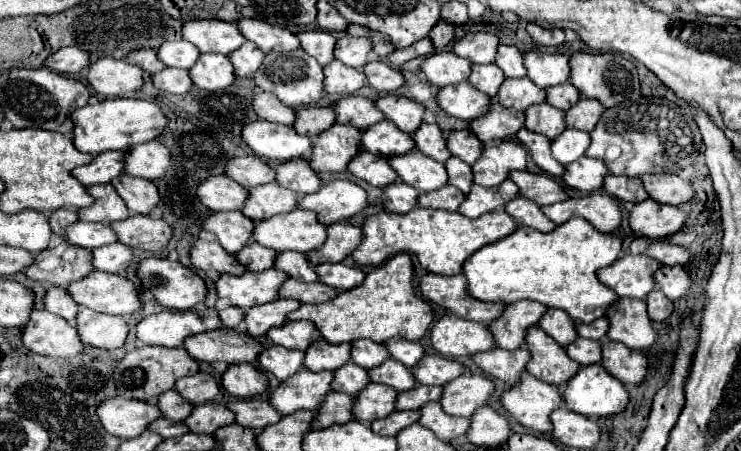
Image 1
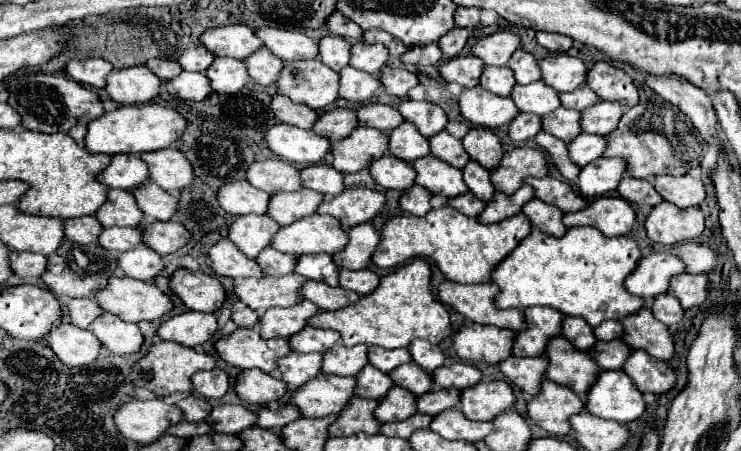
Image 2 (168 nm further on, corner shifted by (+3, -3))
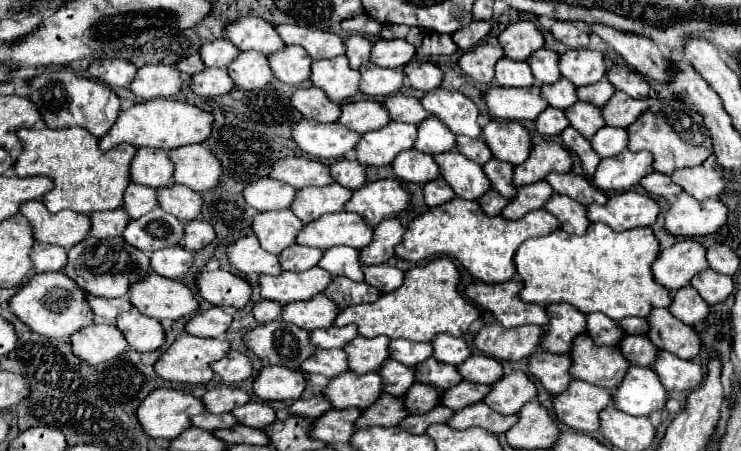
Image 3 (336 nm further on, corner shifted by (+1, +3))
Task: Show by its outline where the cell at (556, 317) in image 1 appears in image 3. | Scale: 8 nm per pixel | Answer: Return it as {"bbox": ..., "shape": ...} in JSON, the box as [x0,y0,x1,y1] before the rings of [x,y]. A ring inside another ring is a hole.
{"bbox":[586,314,624,346],"shape":[[[588,314],[586,316],[586,332],[594,340],[594,344],[602,344],[602,346],[616,346],[624,336],[618,322],[610,320],[604,314]]]}

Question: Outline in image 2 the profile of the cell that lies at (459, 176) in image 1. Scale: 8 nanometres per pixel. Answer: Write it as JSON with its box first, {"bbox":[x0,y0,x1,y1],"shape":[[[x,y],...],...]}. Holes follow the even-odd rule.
{"bbox":[464,160,496,202],"shape":[[[470,160],[468,166],[464,168],[464,182],[468,182],[470,192],[476,194],[476,198],[490,202],[496,194],[496,188],[490,180],[490,170],[480,166],[476,160]]]}

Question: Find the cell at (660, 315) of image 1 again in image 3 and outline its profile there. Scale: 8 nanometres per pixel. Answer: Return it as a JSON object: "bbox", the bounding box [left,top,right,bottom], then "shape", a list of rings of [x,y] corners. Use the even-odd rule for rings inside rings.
{"bbox":[670,286,708,324],"shape":[[[684,286],[672,294],[672,304],[670,304],[670,314],[682,320],[684,324],[694,324],[700,322],[708,316],[708,304],[700,298],[700,294],[692,286]]]}

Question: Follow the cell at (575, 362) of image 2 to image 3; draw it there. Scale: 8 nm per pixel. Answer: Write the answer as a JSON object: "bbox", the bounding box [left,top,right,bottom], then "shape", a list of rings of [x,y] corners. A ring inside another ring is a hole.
{"bbox":[570,334,630,392],"shape":[[[582,334],[578,340],[574,340],[570,358],[574,358],[574,364],[570,366],[572,378],[602,386],[608,392],[614,392],[630,366],[616,346],[594,346],[588,334]]]}

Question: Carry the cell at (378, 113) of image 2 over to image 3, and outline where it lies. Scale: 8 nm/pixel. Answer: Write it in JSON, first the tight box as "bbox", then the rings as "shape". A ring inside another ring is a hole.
{"bbox":[382,94,430,124],"shape":[[[392,94],[386,96],[382,102],[382,106],[388,108],[390,118],[396,122],[408,122],[408,124],[420,124],[426,116],[430,116],[418,102],[418,98],[414,96],[406,96],[406,94]]]}

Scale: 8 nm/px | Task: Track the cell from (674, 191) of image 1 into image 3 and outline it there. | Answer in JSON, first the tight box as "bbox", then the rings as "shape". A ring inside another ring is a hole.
{"bbox":[672,166,724,200],"shape":[[[704,166],[694,168],[680,168],[678,172],[672,172],[674,184],[678,184],[686,194],[694,196],[696,200],[706,200],[712,196],[718,196],[724,188],[722,172],[710,170]]]}

